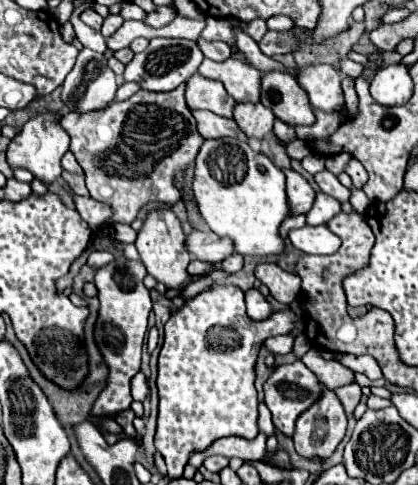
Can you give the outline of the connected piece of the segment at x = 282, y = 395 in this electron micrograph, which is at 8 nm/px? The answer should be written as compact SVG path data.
M293 362L293 364L285 364L285 366L277 366L273 370L273 374L267 378L267 382L263 384L263 392L265 392L265 404L273 414L273 424L277 430L281 430L285 436L291 436L295 430L295 420L297 416L307 410L321 394L321 382L317 380L317 376L301 362Z

